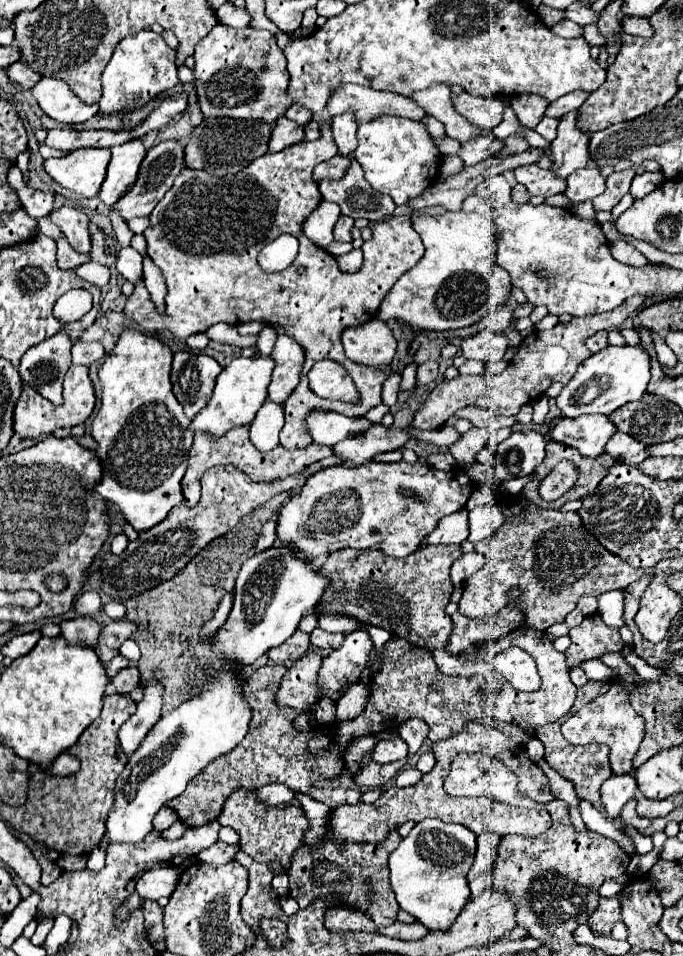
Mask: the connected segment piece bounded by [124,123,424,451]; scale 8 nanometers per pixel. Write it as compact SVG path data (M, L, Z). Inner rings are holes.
M322 123L316 141L300 141L280 153L266 153L236 175L214 177L206 171L184 169L176 177L172 189L150 213L150 227L144 231L148 255L162 271L168 285L166 315L152 307L142 283L136 285L124 307L124 313L148 333L168 329L178 339L206 333L206 329L216 323L240 325L246 321L262 321L280 325L284 333L296 339L306 351L308 363L304 363L304 373L322 359L340 363L356 383L360 403L332 403L316 397L308 383L300 383L284 401L286 425L280 431L280 445L288 451L304 449L312 443L312 439L304 435L306 413L322 409L346 417L362 417L366 411L382 403L382 385L392 375L392 365L384 371L352 363L344 355L340 335L348 327L374 319L382 299L398 277L414 267L424 255L422 239L416 237L416 231L412 229L412 213L406 213L378 221L372 227L372 239L361 247L364 262L358 273L342 273L336 259L314 243L300 243L294 261L296 267L288 267L280 273L264 273L260 269L256 257L270 239L276 239L282 233L304 237L304 221L322 201L318 183L312 179L312 169L334 155L338 155L338 147L332 139L330 123ZM298 267L306 267L304 275L298 273Z

